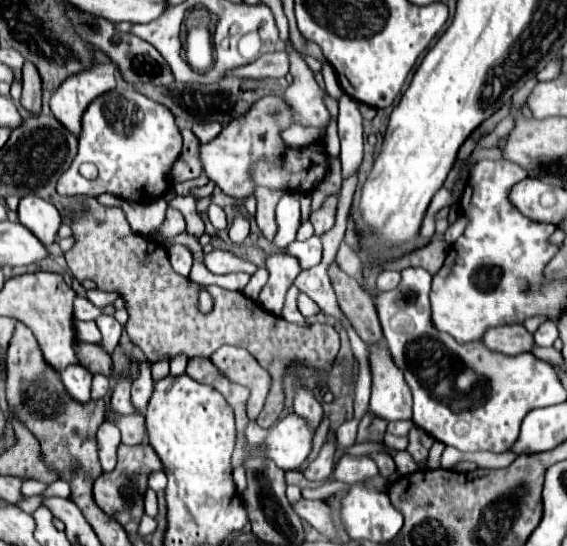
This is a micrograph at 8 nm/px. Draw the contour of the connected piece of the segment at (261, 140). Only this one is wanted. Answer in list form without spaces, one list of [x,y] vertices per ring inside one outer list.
[[[264,96],[260,98],[252,110],[246,116],[240,116],[232,120],[210,144],[200,146],[200,160],[204,174],[228,196],[232,198],[246,198],[254,194],[254,184],[250,182],[248,168],[262,160],[274,160],[278,152],[282,152],[282,138],[278,136],[278,130],[288,128],[292,124],[290,108],[286,108],[286,102],[280,96]]]

